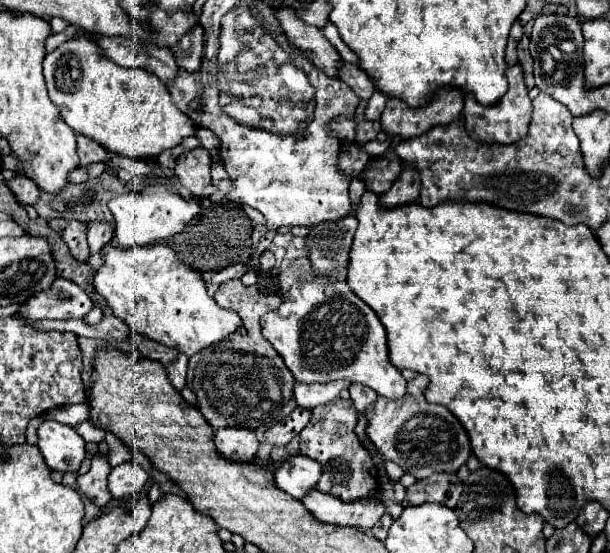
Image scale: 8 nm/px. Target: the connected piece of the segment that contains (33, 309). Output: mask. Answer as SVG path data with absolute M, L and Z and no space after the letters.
M55 278L51 288L25 300L17 314L25 320L69 320L83 318L91 306L93 302L81 286L67 278Z

